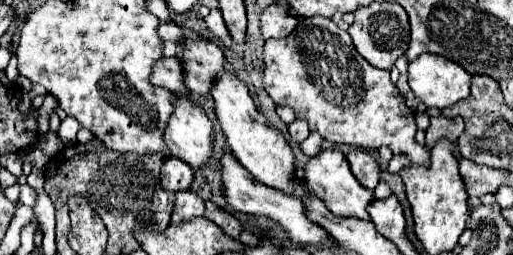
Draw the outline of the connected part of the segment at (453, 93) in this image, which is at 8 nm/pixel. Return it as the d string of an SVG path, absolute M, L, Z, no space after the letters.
M419 55L409 63L409 85L427 107L443 109L469 97L471 75L445 57Z

